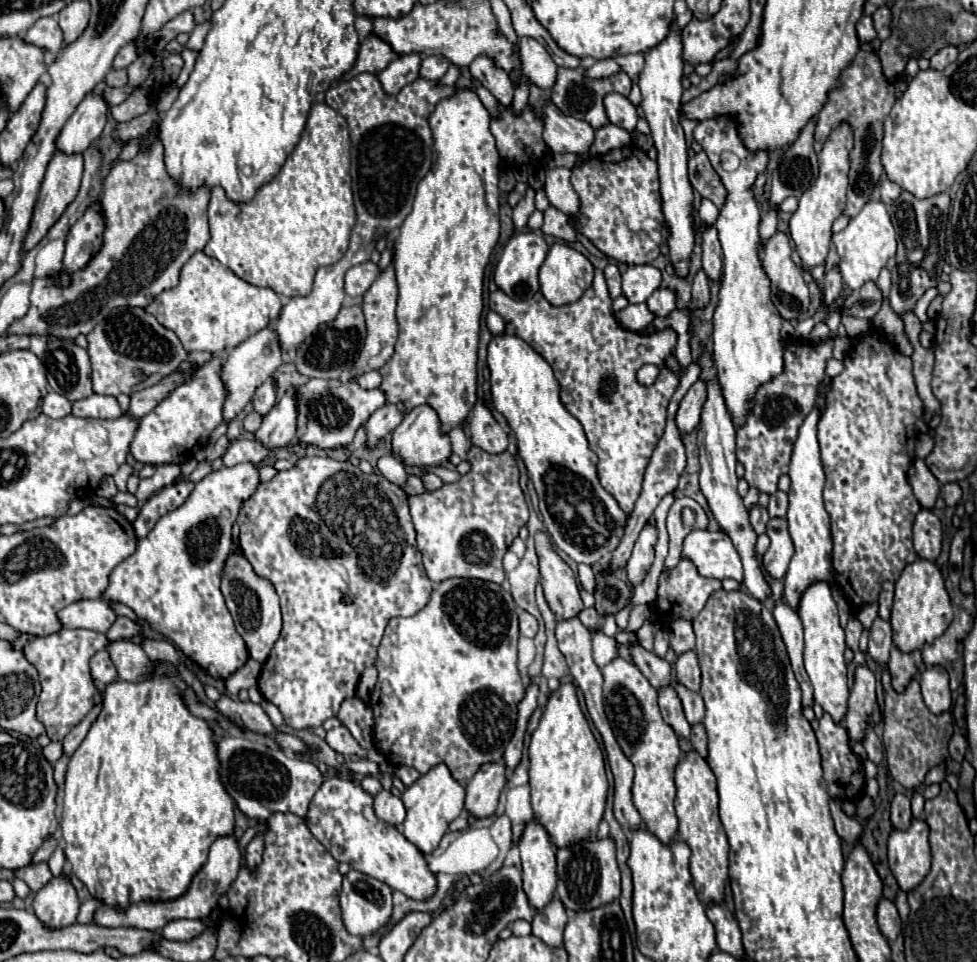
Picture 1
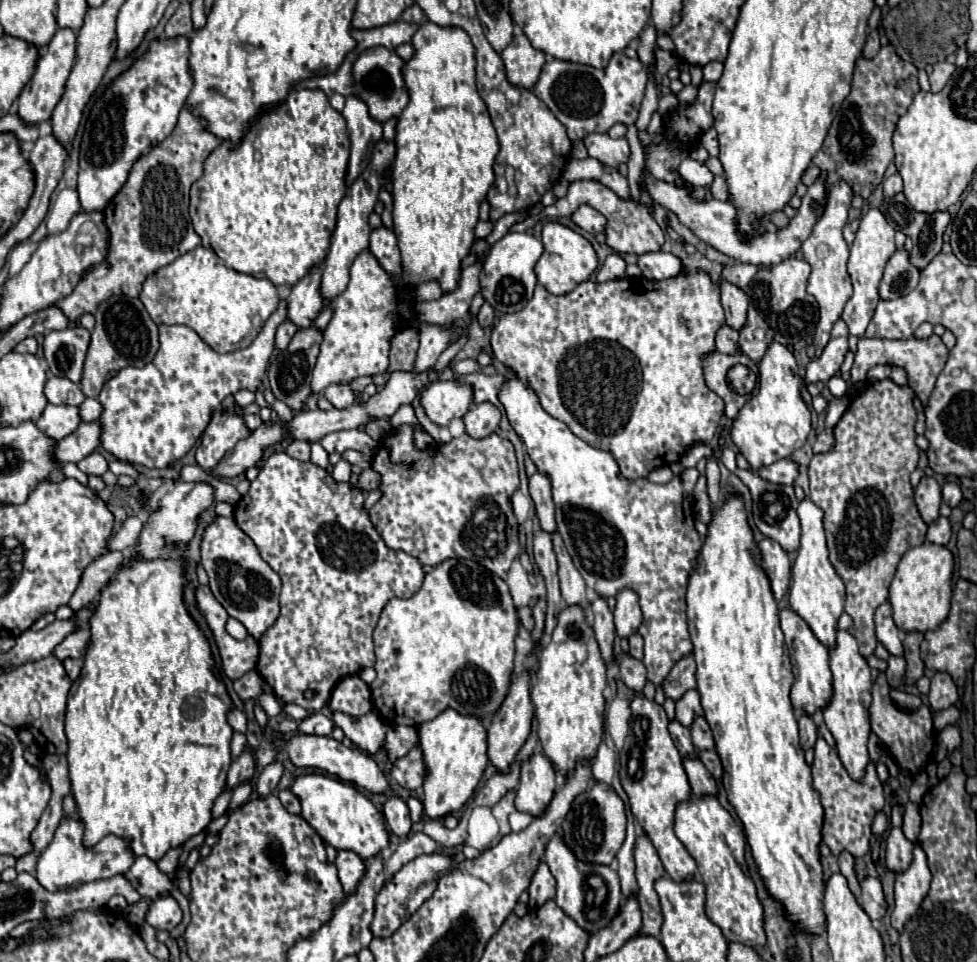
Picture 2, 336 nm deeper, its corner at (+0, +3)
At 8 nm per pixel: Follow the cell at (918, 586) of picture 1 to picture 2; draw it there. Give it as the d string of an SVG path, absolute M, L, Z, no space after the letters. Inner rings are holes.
M924 542L910 548L896 570L890 586L890 606L894 612L894 622L904 632L928 632L936 630L948 616L952 598L952 570L954 556L946 546Z

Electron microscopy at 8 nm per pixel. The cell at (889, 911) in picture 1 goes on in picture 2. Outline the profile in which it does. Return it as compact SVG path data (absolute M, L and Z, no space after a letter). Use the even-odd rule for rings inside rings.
M866 876L866 878L860 880L860 888L862 888L862 908L864 908L864 912L870 916L872 922L878 922L886 912L886 902L884 902L880 880L872 878L872 876Z

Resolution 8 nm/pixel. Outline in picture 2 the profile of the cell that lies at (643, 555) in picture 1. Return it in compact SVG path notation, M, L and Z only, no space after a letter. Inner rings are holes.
M622 590L616 596L616 610L614 610L614 626L620 638L630 638L638 634L638 626L642 622L642 610L638 604L638 596L632 590Z

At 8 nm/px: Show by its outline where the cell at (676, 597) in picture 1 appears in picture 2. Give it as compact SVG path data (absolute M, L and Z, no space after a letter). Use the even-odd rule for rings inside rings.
M510 370L508 380L500 392L500 402L506 408L508 420L516 434L524 440L530 458L534 460L538 472L552 478L552 494L556 504L556 524L564 538L564 544L580 570L582 578L590 588L596 590L600 598L616 596L620 590L630 588L640 598L640 608L644 606L644 622L640 634L644 638L644 666L648 670L648 680L660 688L672 666L692 652L692 642L686 626L686 584L688 574L696 564L696 556L702 548L702 538L698 536L694 522L684 514L687 500L693 501L692 492L698 480L696 468L684 468L668 484L654 484L648 478L628 480L620 476L618 464L610 452L588 446L584 440L574 436L568 426L548 412L542 410L536 394L516 378Z

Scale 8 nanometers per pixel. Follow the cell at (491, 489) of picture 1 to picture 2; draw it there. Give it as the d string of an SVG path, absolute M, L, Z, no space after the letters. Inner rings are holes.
M402 424L384 436L374 454L372 468L380 474L380 500L368 510L370 522L382 536L388 548L402 550L422 566L438 566L448 558L468 558L476 560L484 568L492 570L500 578L506 578L512 560L518 556L518 520L512 512L510 498L518 488L518 466L514 456L514 446L502 434L490 434L488 438L476 440L468 434L452 438L448 444L442 444L432 450L420 450L414 444L414 432L418 424ZM484 504L496 504L496 516L492 518Z

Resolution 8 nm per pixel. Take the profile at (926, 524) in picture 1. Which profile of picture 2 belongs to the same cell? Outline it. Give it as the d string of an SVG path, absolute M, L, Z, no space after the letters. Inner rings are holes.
M940 516L936 522L932 522L932 524L928 526L928 536L926 536L926 540L928 540L928 542L934 542L934 544L946 546L948 540L950 540L950 536L952 536L952 528L950 528L948 518Z

